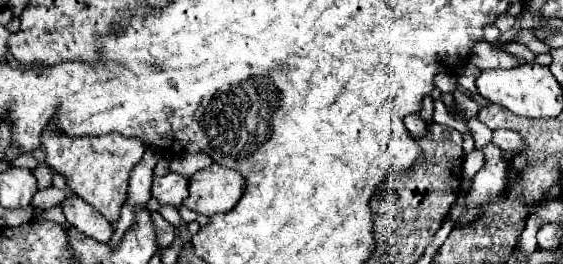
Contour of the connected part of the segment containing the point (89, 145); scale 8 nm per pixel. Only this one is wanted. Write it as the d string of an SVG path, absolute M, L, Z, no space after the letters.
M53 117L41 138L41 148L45 150L45 164L57 174L65 176L67 186L73 194L81 196L85 202L93 204L109 222L119 220L121 206L127 200L129 174L139 164L145 146L139 144L137 138L127 138L118 132L104 136L67 136L56 128Z

